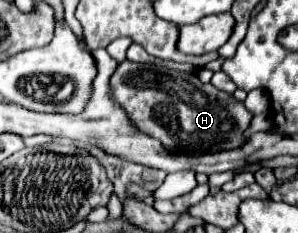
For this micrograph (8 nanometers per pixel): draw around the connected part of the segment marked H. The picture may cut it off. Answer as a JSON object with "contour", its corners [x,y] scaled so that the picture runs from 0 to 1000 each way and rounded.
{"contour":[[[433,258],[406,266],[379,318],[372,412],[426,472],[473,567],[628,670],[809,635],[829,609],[822,558],[849,506],[815,438],[789,438],[775,403],[728,386],[715,361],[681,361],[661,318]]]}

